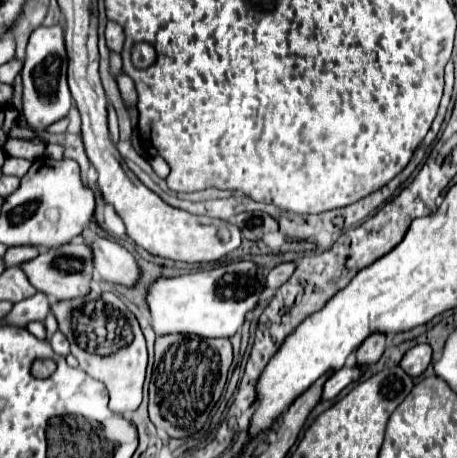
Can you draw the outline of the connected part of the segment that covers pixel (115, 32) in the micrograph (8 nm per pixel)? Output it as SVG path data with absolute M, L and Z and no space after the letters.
M115 21L107 23L107 27L105 27L105 41L107 41L109 51L113 51L113 53L121 53L123 51L125 33L123 33L123 29Z

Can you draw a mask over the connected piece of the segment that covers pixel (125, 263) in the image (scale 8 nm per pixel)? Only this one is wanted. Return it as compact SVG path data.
M97 239L93 243L93 255L95 255L95 269L105 281L119 283L123 287L137 285L141 269L137 265L137 259L123 245L111 239Z

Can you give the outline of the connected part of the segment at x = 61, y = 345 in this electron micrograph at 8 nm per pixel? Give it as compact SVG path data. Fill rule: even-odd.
M55 331L49 343L51 343L55 353L59 353L59 355L67 355L69 353L69 341L67 341L67 337L61 331Z

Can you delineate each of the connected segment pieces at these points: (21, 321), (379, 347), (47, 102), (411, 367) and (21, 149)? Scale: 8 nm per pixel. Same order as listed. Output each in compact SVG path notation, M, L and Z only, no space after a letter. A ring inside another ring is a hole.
M35 293L29 299L23 299L21 303L15 303L11 313L5 319L5 325L17 325L23 327L29 321L43 321L51 311L51 303L47 295Z
M371 333L359 347L357 347L357 365L371 365L379 361L385 351L385 333Z
M37 27L27 43L27 55L21 69L23 79L23 105L21 115L25 117L27 125L33 129L43 129L63 117L69 115L71 109L71 93L67 87L67 51L63 47L63 27ZM61 41L61 47L57 49L57 43Z
M423 343L423 345L415 345L403 355L401 369L411 377L419 377L429 367L429 363L431 363L431 347Z
M7 138L3 150L7 154L13 154L13 157L20 157L35 161L37 157L41 157L45 153L47 142L40 141L34 143L32 141L25 141L22 139Z

